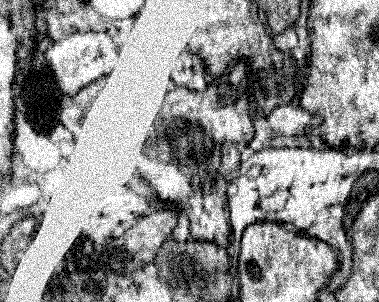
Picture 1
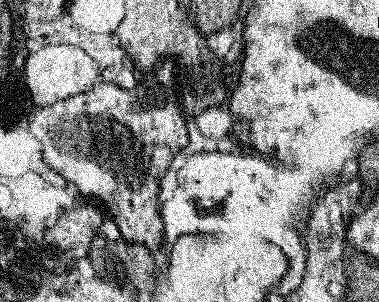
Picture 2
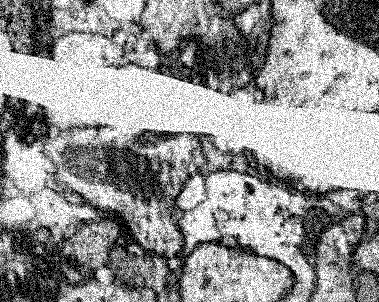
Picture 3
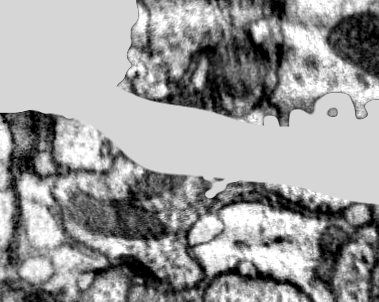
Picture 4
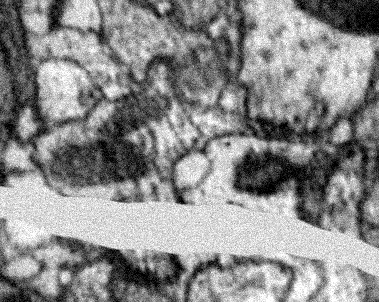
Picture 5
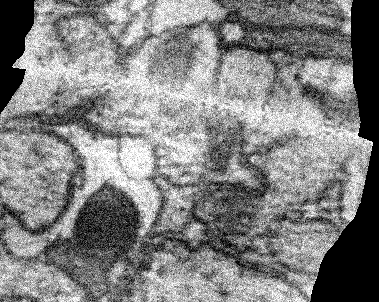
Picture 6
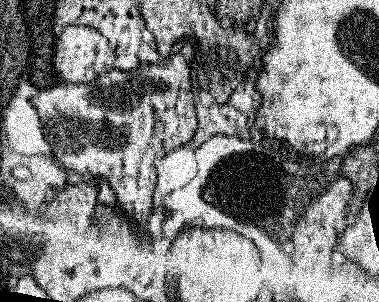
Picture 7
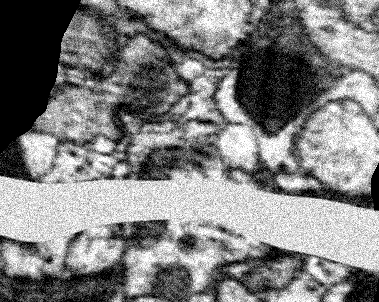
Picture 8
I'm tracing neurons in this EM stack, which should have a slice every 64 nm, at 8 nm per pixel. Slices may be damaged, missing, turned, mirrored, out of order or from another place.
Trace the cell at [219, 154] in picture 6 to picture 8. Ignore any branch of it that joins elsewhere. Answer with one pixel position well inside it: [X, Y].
[178, 232]

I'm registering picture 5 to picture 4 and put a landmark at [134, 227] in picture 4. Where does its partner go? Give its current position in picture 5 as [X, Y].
[123, 164]

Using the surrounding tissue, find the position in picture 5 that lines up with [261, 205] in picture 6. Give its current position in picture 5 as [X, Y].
[179, 51]

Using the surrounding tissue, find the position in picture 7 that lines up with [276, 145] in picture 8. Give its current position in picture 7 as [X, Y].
[187, 206]

